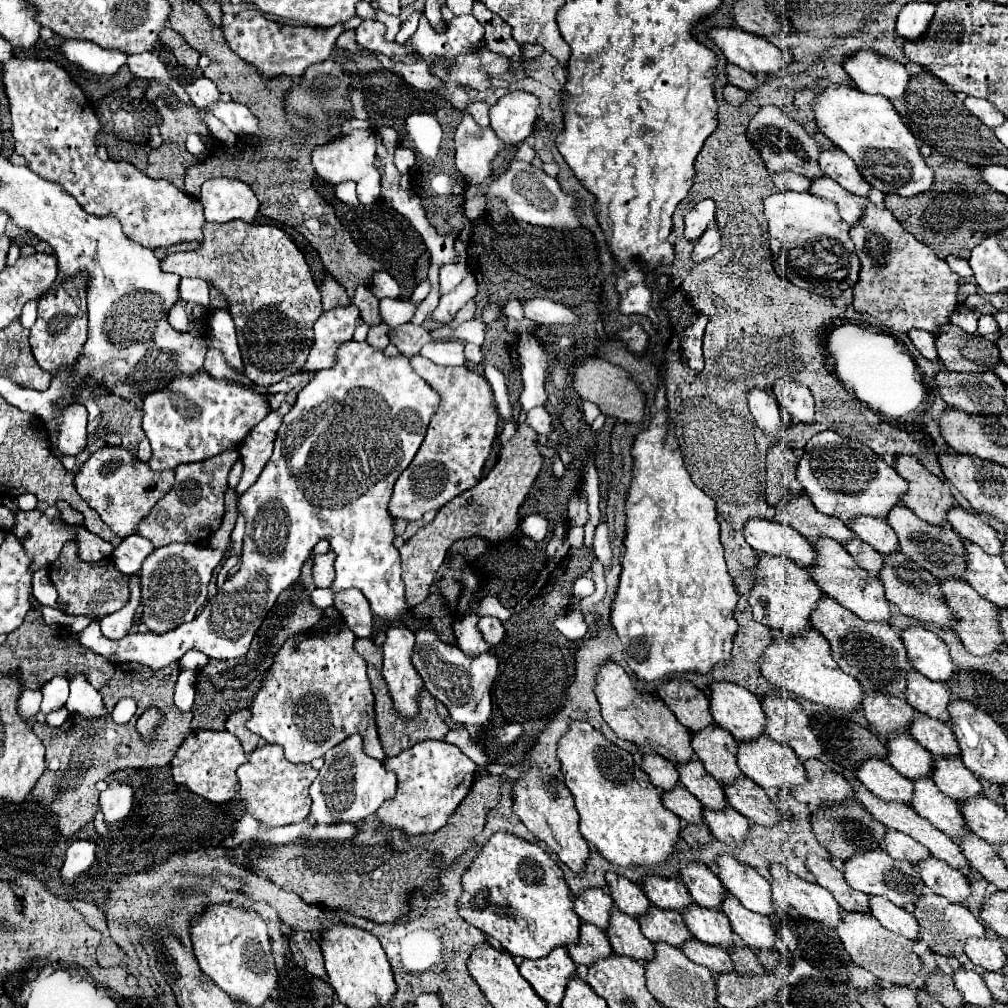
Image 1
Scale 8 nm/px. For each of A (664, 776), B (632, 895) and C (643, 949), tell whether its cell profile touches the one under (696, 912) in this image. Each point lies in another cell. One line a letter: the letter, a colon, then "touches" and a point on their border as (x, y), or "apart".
A: apart
B: apart
C: apart

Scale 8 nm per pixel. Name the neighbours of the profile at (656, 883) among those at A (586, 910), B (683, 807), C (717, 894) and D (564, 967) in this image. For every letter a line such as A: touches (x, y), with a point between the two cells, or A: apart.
A: apart
B: apart
C: touches (689, 892)
D: apart

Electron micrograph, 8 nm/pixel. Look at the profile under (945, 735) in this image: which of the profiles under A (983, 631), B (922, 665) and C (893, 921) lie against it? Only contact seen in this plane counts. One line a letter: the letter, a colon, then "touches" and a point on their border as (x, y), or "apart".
A: apart
B: apart
C: apart

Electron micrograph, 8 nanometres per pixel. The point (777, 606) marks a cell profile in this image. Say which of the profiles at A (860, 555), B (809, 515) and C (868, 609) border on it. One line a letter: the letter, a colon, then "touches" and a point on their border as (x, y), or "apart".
A: apart
B: apart
C: touches (816, 582)

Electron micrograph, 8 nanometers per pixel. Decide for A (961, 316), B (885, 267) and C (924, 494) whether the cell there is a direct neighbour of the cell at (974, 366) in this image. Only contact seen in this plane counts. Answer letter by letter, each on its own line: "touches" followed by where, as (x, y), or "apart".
A: touches (956, 325)
B: touches (941, 326)
C: apart

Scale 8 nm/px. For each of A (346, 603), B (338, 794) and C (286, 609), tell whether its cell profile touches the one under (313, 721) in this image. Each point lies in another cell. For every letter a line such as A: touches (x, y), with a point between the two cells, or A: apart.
A: touches (350, 630)
B: touches (361, 743)
C: touches (282, 647)

